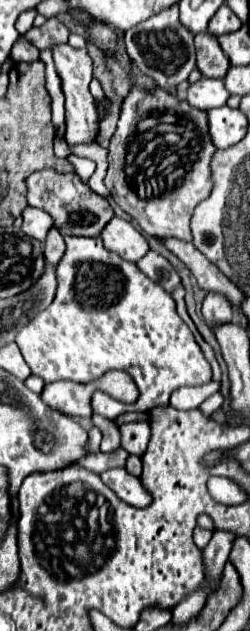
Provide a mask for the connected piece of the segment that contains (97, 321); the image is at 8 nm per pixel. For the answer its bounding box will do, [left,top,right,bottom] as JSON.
[16,237,212,419]

